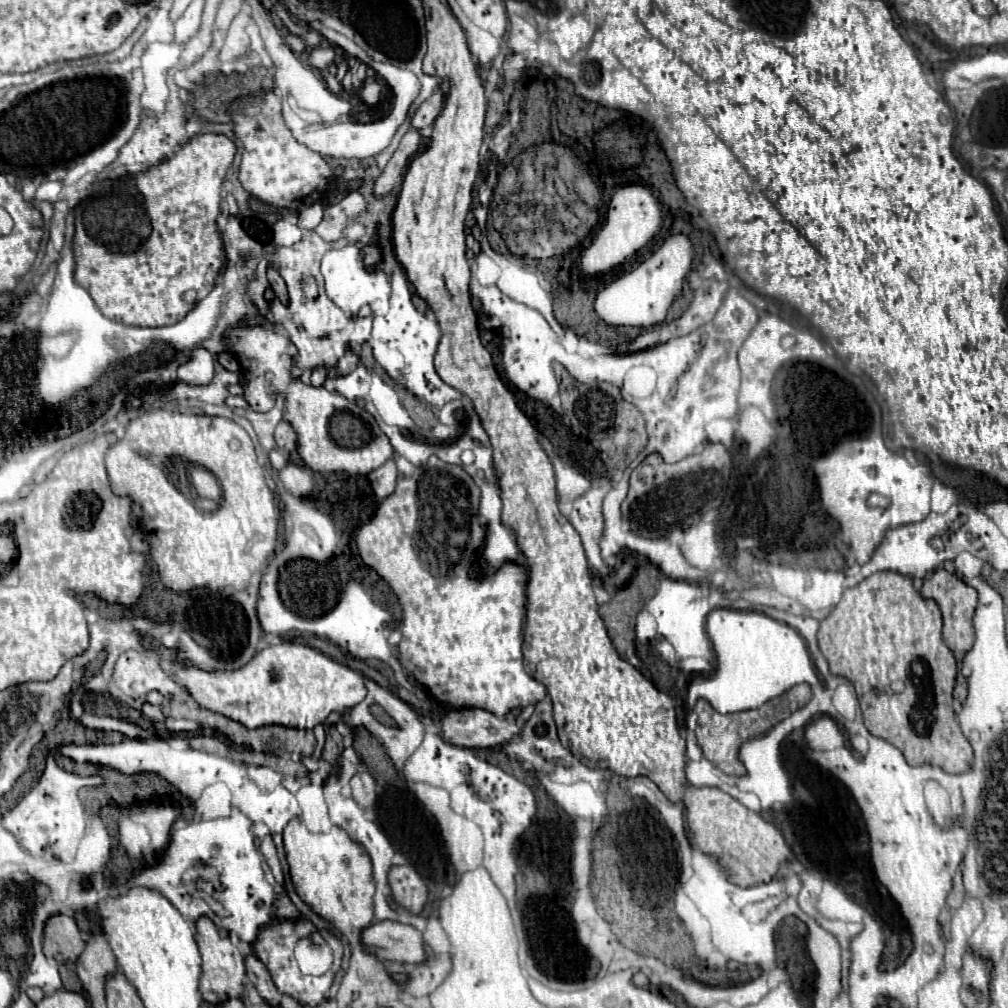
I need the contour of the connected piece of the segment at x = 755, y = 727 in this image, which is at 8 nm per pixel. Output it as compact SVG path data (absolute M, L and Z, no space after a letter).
M700 699L696 703L696 713L698 713L698 727L696 727L696 737L698 737L698 743L704 751L704 757L714 763L720 771L728 773L728 775L744 775L744 767L742 763L738 761L738 747L742 741L750 739L750 737L756 737L760 735L762 731L768 729L766 725L766 717L760 715L758 709L754 711L740 711L740 713L728 713L728 715L722 715L718 713L716 709L712 709L704 699Z

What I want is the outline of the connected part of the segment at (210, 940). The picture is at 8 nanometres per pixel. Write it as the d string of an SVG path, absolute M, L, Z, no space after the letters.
M200 917L196 923L196 943L200 947L200 957L202 957L202 979L200 979L200 991L202 997L210 1003L222 1003L228 997L242 997L244 987L242 987L242 977L244 977L244 959L240 951L232 945L228 937L220 935L220 929L208 919Z

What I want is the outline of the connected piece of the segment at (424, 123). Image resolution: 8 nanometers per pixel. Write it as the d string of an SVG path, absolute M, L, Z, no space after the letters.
M438 89L438 91L434 91L434 93L420 105L420 109L416 111L416 115L412 117L412 125L414 125L416 129L426 129L426 127L430 127L430 125L434 123L434 119L440 115L442 107L444 107L444 91Z

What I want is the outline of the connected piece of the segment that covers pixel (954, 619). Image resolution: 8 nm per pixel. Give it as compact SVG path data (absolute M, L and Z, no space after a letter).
M936 569L934 573L930 573L922 587L920 587L922 597L934 599L940 609L942 609L942 621L944 621L944 629L942 629L942 637L948 643L950 651L954 653L954 657L958 661L962 661L962 657L966 655L966 651L970 651L970 647L974 645L974 625L972 625L972 617L974 617L974 609L976 609L976 601L978 601L978 593L974 587L966 585L956 573L948 573L946 569Z

